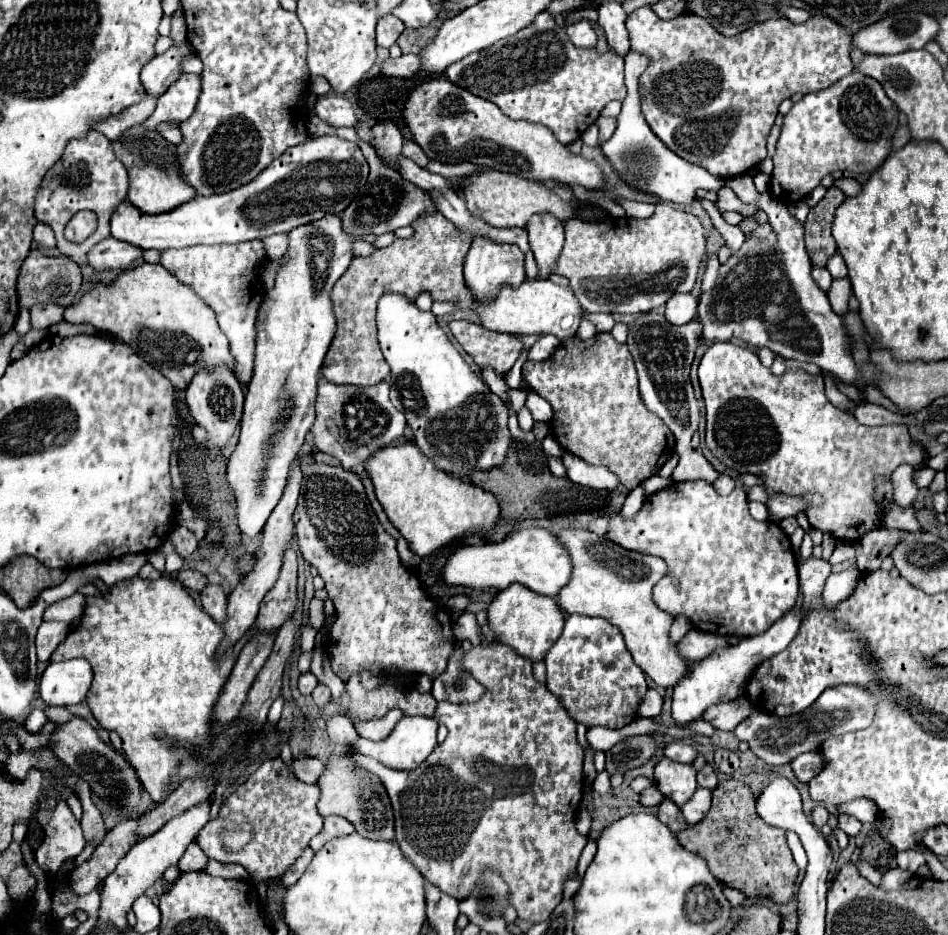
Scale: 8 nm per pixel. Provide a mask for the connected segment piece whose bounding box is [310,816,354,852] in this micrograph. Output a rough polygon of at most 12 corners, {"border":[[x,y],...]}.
{"border":[[342,816],[324,818],[324,828],[310,840],[318,852],[328,840],[348,836],[354,826]]}

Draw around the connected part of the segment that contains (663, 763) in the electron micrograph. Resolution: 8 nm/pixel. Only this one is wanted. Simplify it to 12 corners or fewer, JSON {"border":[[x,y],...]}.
{"border":[[662,758],[654,784],[682,806],[696,792],[696,770]]}

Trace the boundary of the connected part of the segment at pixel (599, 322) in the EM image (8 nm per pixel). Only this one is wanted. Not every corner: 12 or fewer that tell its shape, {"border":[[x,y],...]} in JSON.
{"border":[[584,314],[598,332],[610,332],[614,318],[610,314]]}

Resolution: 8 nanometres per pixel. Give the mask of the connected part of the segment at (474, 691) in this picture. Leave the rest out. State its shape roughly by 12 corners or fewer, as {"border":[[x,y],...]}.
{"border":[[458,646],[446,670],[434,678],[432,696],[438,702],[478,702],[486,688],[462,668]]}

